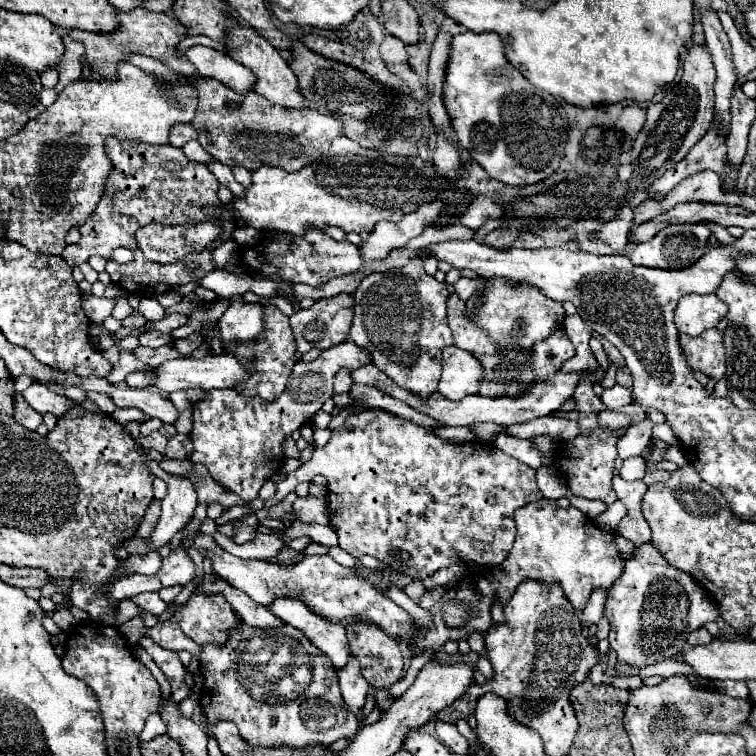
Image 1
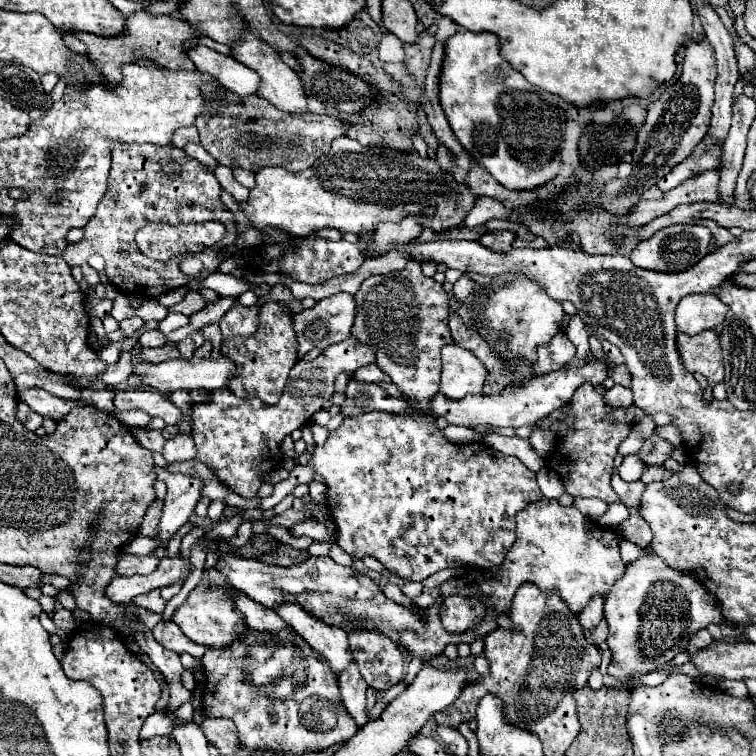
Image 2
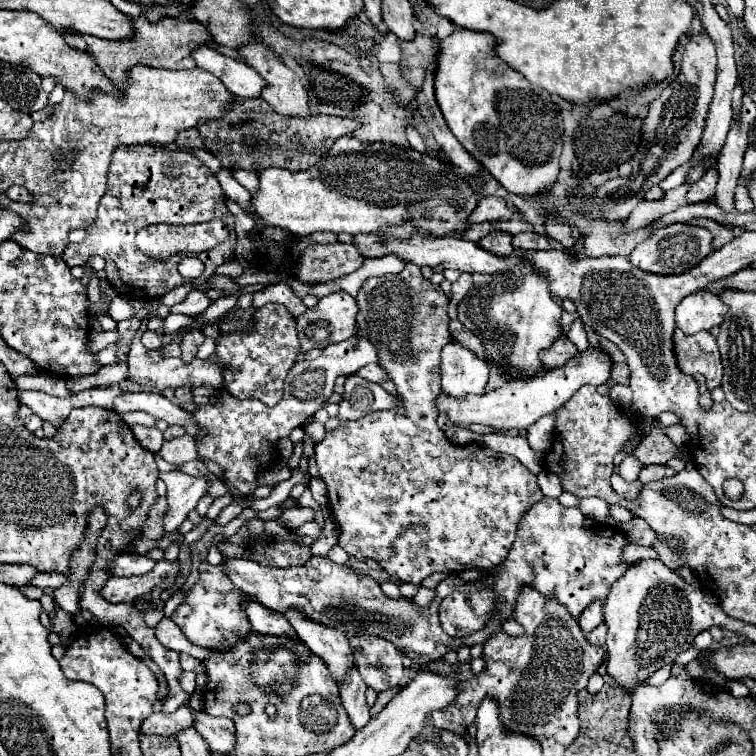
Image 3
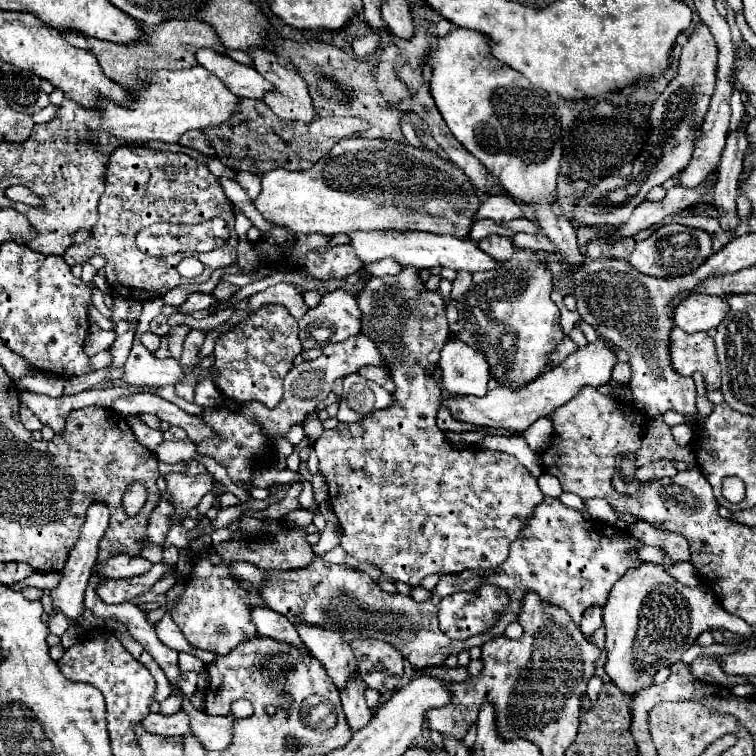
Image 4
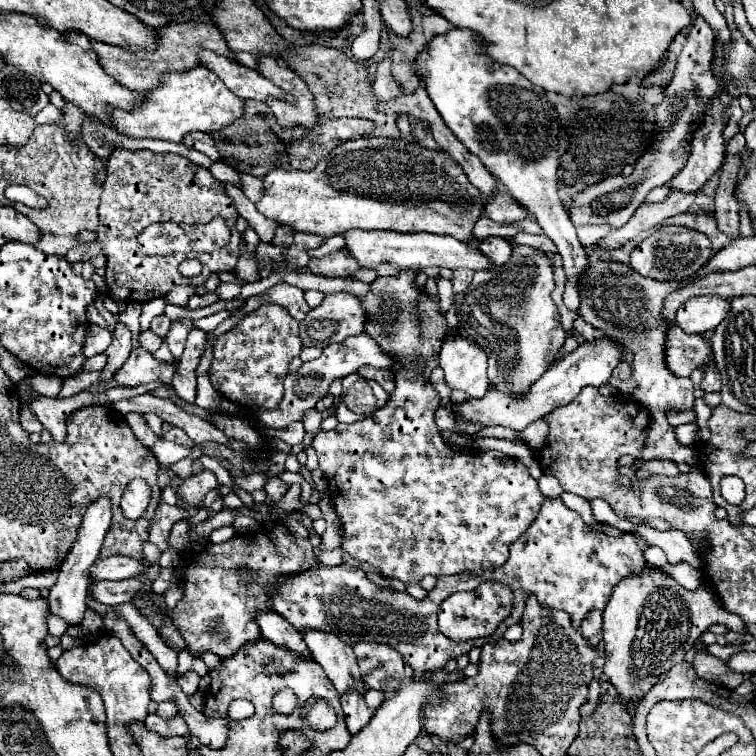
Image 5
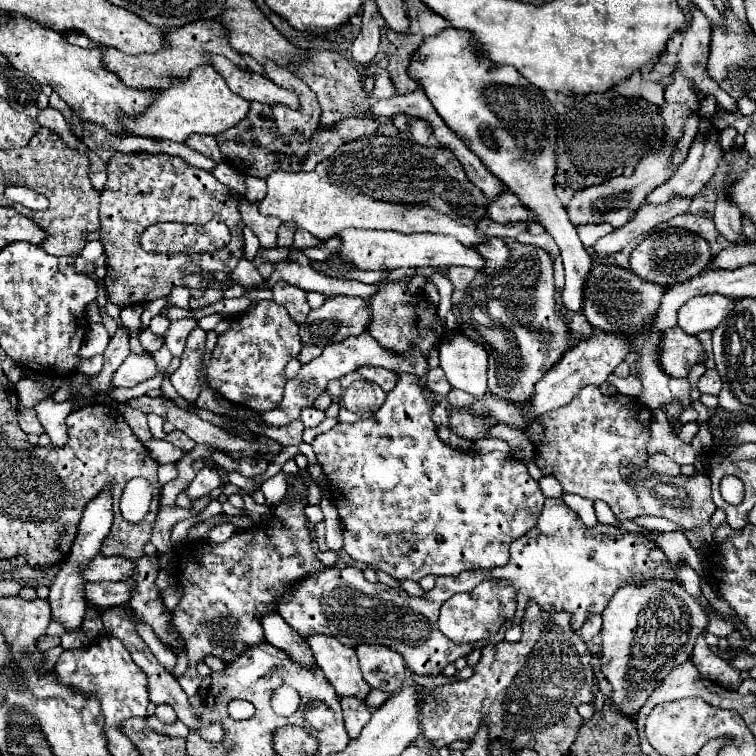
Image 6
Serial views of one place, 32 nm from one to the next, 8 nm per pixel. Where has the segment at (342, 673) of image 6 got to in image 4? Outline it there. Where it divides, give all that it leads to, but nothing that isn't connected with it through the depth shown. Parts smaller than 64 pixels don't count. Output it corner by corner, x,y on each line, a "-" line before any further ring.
298,624
296,630
302,642
306,644
306,648
310,650
310,654
326,668
328,676
332,678
338,690
346,686
352,674
358,674
352,648
342,640
338,632
310,626
310,624

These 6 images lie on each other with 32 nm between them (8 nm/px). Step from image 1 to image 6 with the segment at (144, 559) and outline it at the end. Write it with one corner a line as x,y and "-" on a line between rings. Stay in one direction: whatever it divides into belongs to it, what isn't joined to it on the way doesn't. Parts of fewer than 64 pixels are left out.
94,556
92,564
80,572
88,582
102,582
102,580
126,580
134,574
134,562
122,556

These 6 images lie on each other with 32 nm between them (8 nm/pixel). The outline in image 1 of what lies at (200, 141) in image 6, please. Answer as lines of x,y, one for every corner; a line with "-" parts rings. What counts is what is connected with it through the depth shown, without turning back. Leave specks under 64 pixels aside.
180,124
176,128
172,128
170,132
170,144
176,148
182,148
188,140
196,140
196,130
188,124

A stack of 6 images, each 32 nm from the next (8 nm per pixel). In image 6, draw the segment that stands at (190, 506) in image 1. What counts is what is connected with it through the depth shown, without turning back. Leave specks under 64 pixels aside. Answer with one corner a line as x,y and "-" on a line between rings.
204,466
198,474
196,474
196,478
192,480
192,484
190,484
190,488
186,490
188,492
188,496
192,498
192,500
198,500
200,496
204,496
204,494
210,494
214,488
218,488
222,484
222,478
220,478
220,474
218,474
218,466

